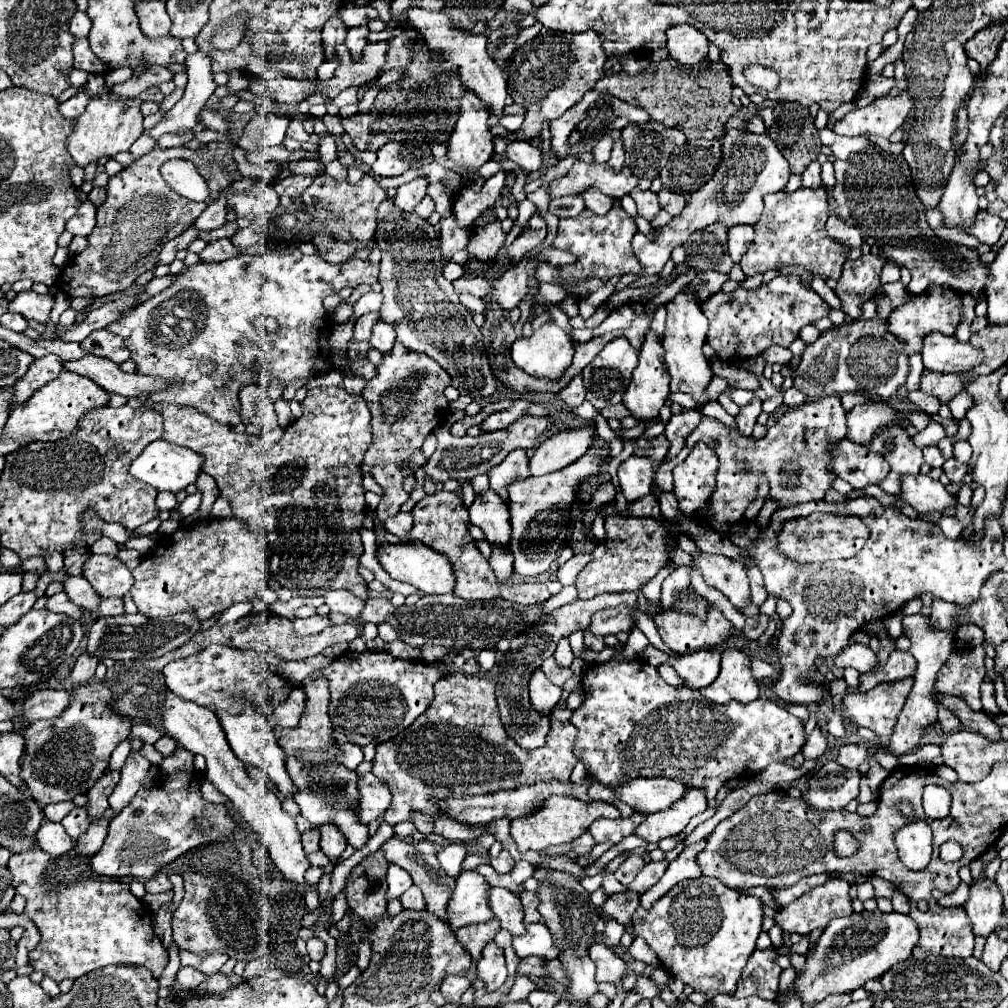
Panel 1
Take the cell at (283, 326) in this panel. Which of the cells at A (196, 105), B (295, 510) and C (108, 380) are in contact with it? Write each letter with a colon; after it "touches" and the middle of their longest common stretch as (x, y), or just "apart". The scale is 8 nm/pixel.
A: apart
B: touches (190, 407)
C: touches (153, 376)

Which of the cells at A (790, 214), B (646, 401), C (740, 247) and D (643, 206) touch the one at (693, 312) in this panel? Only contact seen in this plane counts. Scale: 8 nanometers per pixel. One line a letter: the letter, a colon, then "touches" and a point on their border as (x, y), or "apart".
A: apart
B: touches (666, 366)
C: apart
D: apart

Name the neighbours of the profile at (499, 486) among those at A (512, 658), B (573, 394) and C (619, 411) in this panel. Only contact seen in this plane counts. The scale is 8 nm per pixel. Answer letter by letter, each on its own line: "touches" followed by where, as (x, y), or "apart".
A: apart
B: apart
C: apart

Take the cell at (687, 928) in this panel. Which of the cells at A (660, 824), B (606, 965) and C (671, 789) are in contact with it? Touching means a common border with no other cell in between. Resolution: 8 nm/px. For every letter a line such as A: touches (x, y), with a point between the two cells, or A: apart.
A: apart
B: apart
C: apart

